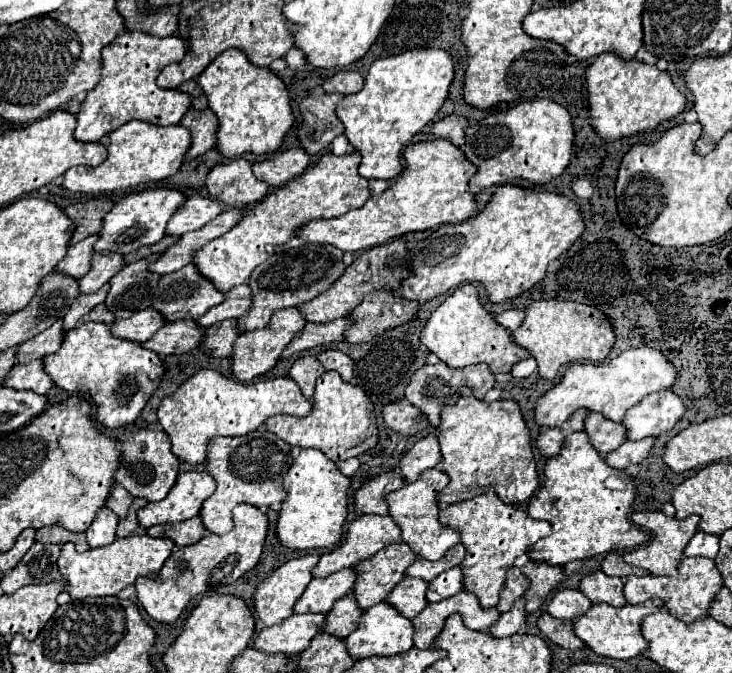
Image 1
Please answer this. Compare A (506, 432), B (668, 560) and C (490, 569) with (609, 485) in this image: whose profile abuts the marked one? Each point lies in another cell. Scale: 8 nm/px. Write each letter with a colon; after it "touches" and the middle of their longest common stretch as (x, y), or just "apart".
A: touches (537, 490)
B: touches (644, 530)
C: touches (539, 519)

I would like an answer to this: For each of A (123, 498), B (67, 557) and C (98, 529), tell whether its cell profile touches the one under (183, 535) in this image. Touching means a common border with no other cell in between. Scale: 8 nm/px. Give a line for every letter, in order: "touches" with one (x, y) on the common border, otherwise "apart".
A: apart
B: touches (162, 537)
C: apart

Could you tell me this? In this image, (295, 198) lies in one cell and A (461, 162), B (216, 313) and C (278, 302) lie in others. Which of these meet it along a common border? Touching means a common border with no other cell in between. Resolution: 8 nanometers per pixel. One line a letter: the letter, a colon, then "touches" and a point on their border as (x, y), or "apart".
A: touches (334, 217)
B: touches (235, 286)
C: touches (260, 264)

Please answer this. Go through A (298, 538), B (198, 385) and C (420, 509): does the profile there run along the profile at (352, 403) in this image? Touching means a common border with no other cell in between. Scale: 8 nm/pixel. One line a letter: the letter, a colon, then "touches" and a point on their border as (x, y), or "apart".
A: touches (322, 452)
B: touches (289, 414)
C: apart

